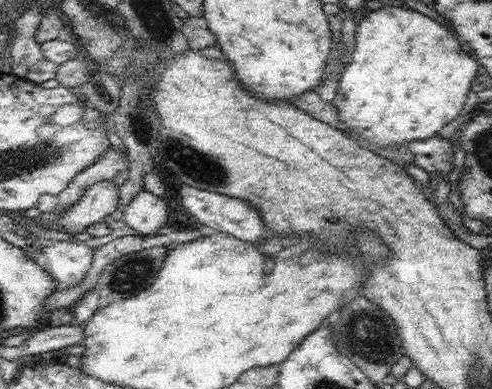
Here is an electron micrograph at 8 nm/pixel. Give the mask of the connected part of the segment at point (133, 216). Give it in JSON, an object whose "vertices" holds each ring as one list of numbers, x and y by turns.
{"vertices":[[143,189,124,208,123,220,141,235,155,235,169,218,166,198]]}

